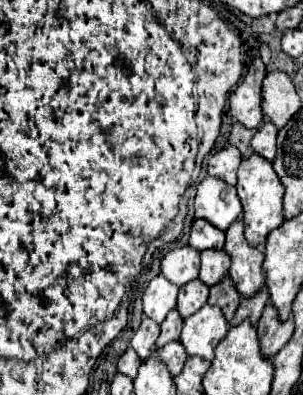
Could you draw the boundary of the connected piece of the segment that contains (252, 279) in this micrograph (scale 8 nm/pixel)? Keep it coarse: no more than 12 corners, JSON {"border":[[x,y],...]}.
{"border":[[242,220],[226,230],[230,278],[244,298],[264,286],[264,252],[252,248]]}

